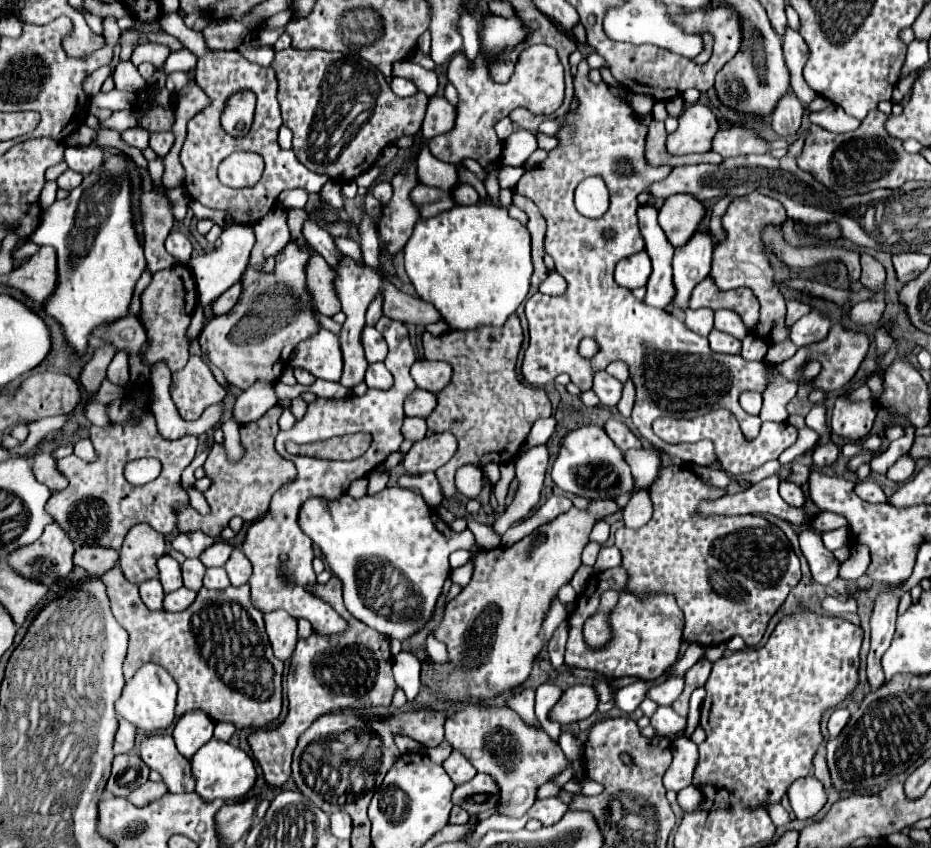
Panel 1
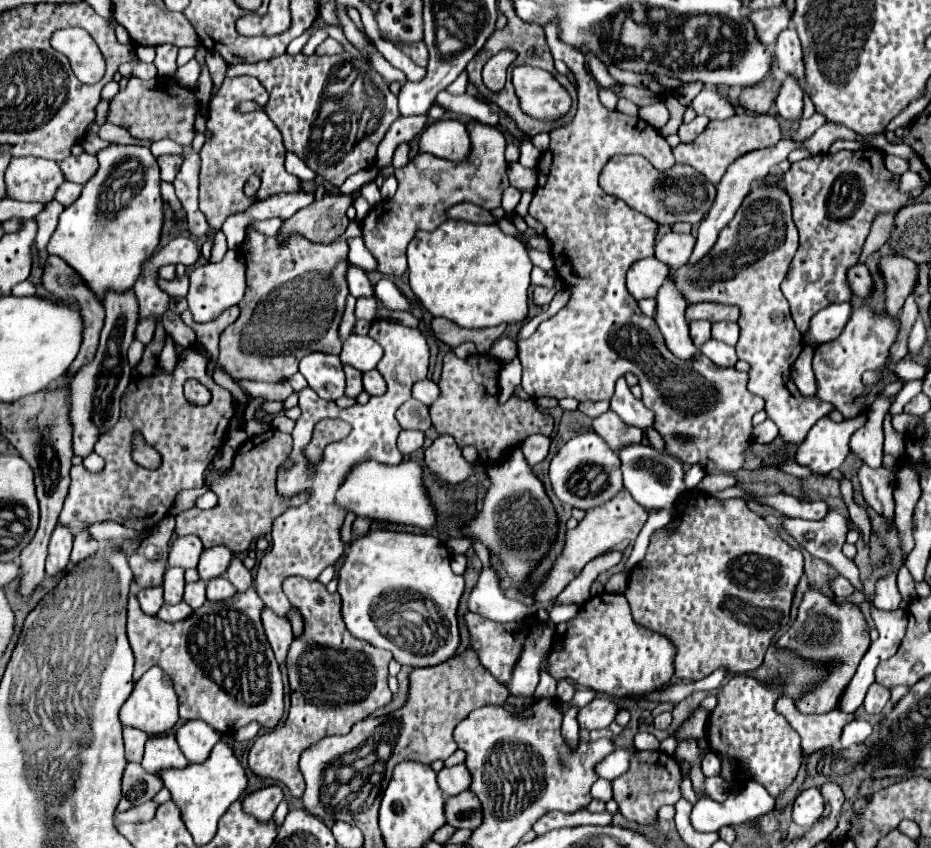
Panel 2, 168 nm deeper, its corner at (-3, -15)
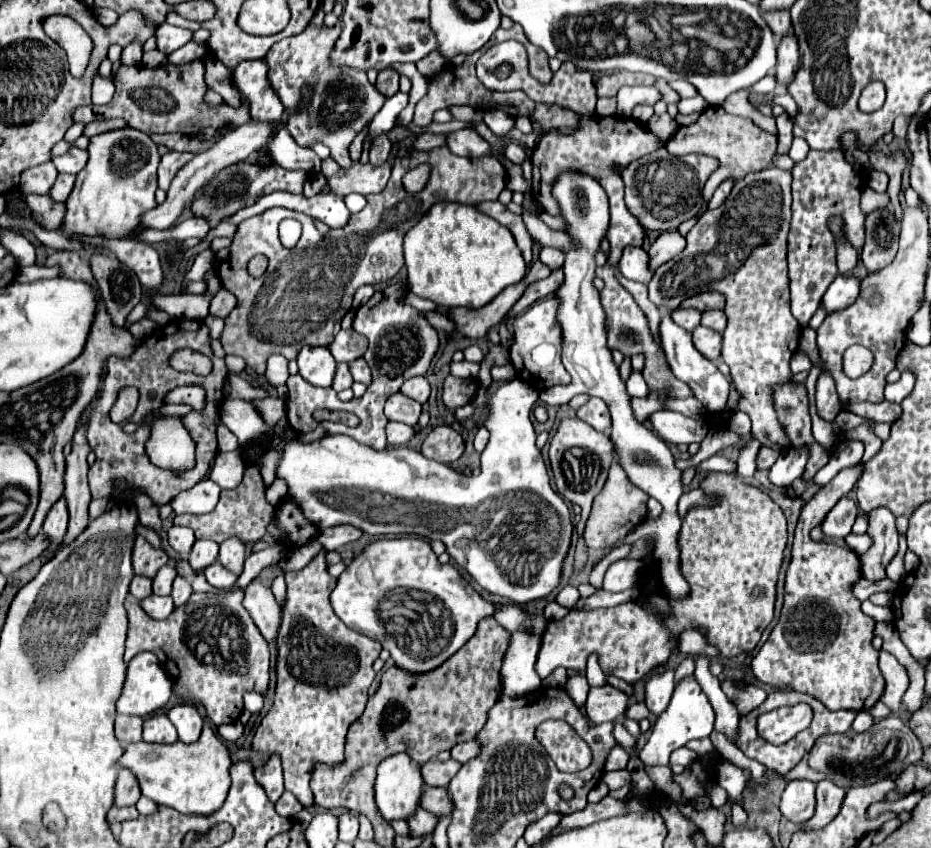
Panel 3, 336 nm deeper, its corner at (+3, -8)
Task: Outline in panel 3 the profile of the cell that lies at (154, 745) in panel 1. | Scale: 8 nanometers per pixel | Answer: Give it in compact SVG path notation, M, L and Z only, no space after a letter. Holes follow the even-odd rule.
M167 715L147 717L143 723L143 741L147 743L175 743L177 731Z

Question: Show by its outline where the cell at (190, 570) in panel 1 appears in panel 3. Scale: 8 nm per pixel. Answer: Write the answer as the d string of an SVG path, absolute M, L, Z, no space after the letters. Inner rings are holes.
M177 575L175 583L173 583L173 593L171 593L171 597L173 597L173 601L175 601L175 607L185 605L187 599L191 597L191 593L193 593L191 583L189 583L185 577L179 577L179 575Z

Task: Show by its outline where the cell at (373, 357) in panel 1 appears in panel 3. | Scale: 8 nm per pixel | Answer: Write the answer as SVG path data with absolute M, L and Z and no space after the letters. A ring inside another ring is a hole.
M341 329L335 335L333 343L329 345L329 351L337 363L355 361L355 359L363 357L363 353L367 351L367 337L359 335L353 329Z

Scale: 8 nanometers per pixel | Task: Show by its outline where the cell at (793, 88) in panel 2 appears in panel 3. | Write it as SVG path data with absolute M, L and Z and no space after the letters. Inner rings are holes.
M787 35L781 39L777 49L777 73L775 79L779 85L789 85L791 77L795 77L795 69L799 67L799 47L795 35Z

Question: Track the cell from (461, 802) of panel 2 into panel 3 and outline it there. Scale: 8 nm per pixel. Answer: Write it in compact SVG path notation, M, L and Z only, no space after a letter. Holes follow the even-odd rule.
M427 787L421 797L421 807L439 817L453 813L453 805L451 805L451 797L447 793L447 787Z

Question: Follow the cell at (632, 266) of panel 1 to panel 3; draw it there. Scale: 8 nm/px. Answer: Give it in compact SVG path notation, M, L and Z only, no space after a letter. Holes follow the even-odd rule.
M627 247L619 261L619 271L623 277L639 283L649 283L653 277L653 269L649 267L649 255L641 247Z

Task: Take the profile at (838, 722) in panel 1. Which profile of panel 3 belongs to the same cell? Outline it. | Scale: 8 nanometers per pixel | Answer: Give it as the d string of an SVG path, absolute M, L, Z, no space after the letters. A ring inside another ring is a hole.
M859 711L855 721L853 721L853 725L851 725L851 729L861 733L861 731L867 731L871 725L873 725L873 717L869 713L865 713L865 711Z

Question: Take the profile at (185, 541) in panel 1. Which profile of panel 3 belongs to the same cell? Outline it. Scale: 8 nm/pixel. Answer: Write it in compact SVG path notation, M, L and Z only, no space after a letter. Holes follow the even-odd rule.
M171 527L167 531L167 539L173 551L177 551L181 557L187 557L193 543L195 543L195 535L189 527Z

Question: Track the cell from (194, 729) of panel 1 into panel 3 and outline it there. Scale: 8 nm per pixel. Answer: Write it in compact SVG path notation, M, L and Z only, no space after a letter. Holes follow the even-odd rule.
M181 703L181 705L171 707L167 715L179 733L179 741L193 743L195 739L199 739L201 729L203 729L203 719L201 719L197 707Z

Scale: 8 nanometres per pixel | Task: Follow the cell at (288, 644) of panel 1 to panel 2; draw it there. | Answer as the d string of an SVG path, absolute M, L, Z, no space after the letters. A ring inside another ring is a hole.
M263 608L261 612L261 622L263 622L263 628L265 628L265 634L267 634L267 640L275 652L275 658L279 664L285 662L287 658L287 650L289 650L289 644L293 642L293 632L291 632L291 624L285 616L279 616L275 614L273 610L269 608Z

